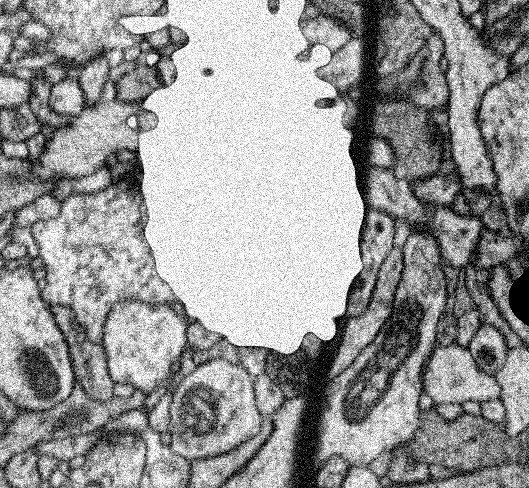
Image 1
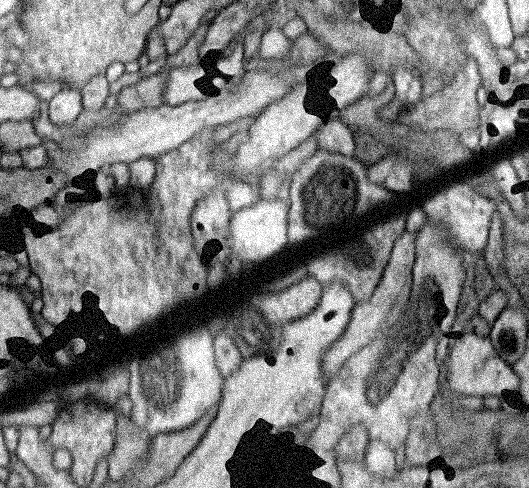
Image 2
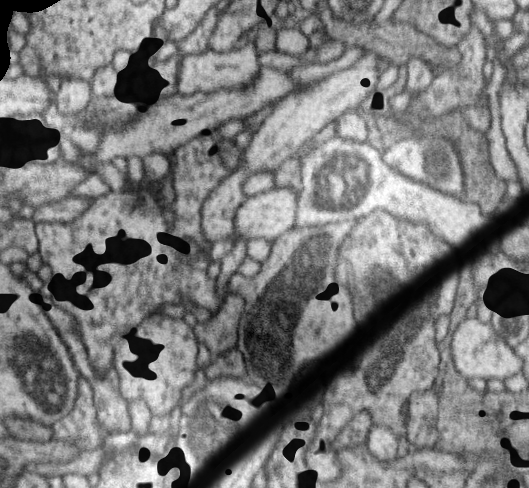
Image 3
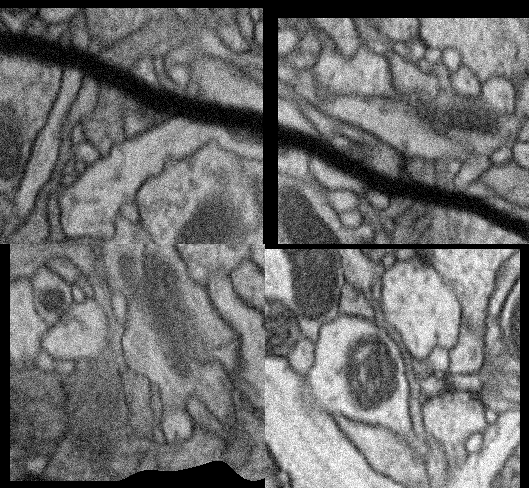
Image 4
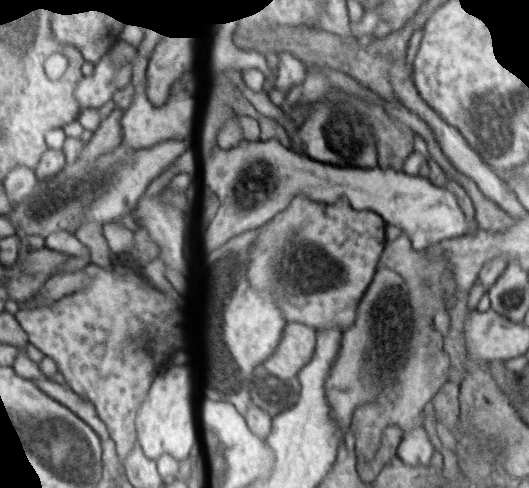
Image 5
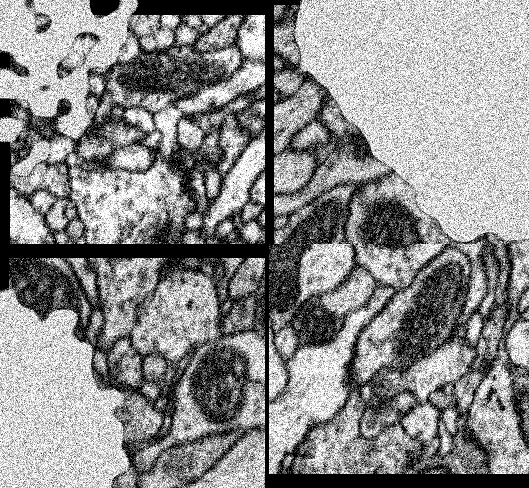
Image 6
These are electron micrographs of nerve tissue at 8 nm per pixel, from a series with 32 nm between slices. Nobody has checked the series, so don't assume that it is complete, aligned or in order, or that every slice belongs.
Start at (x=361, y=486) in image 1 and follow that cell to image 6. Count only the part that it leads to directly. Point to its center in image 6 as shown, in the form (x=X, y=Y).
(x=422, y=422)

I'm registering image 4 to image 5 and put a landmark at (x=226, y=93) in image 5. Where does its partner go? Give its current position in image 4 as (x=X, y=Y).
(x=214, y=79)

